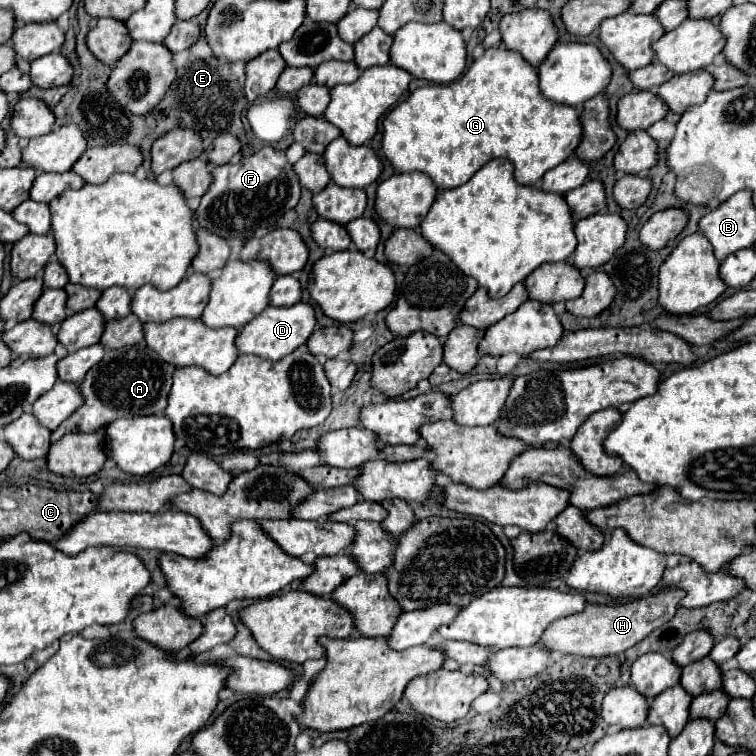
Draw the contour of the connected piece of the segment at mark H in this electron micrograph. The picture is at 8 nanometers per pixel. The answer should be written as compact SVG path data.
M669 589L655 595L633 599L629 603L617 603L617 605L589 603L581 615L571 615L553 621L547 627L545 635L541 637L541 645L549 647L551 651L563 651L577 657L605 657L621 653L639 643L641 639L645 639L651 631L655 631L669 619L673 619L679 601L683 597L685 597L683 589Z

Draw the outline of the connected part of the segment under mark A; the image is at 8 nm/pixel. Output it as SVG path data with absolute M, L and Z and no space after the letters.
M145 343L107 351L79 383L83 405L71 415L71 433L95 433L119 417L163 415L173 371L175 367L165 363L155 351L145 347Z

